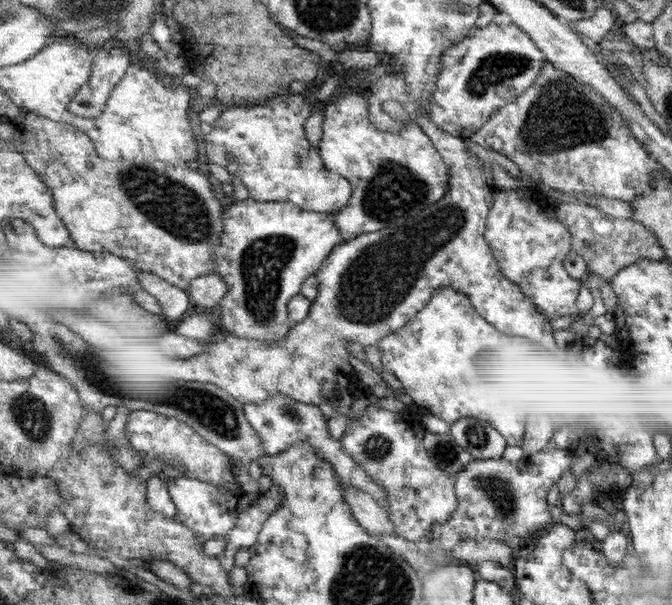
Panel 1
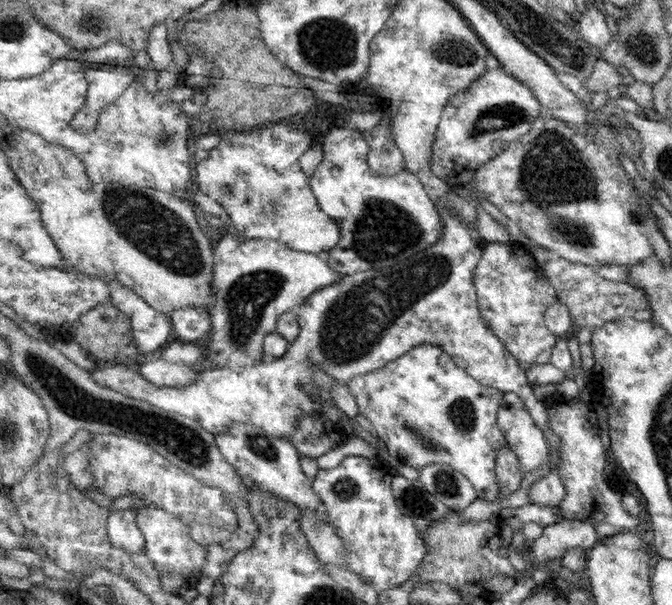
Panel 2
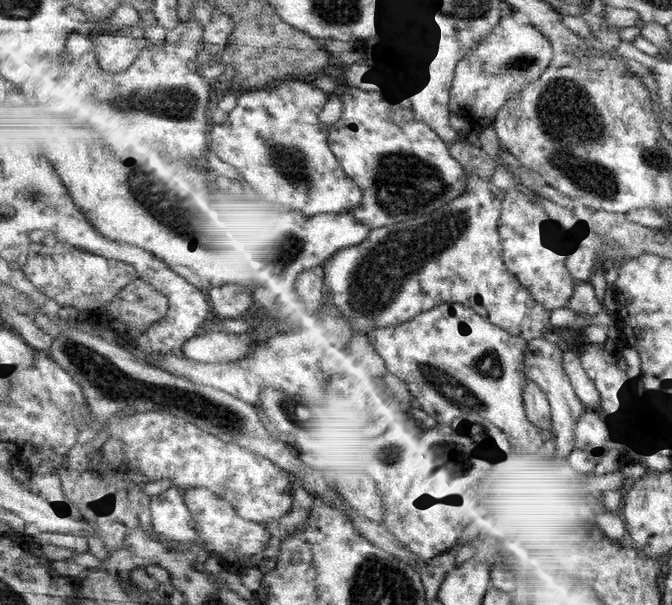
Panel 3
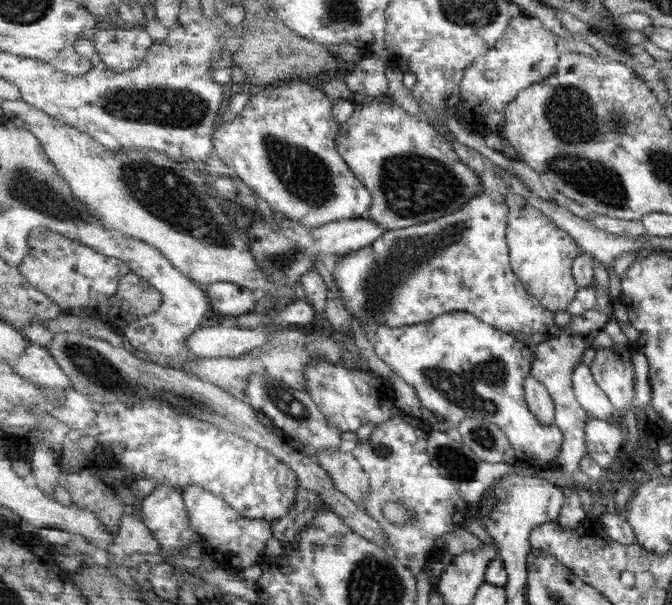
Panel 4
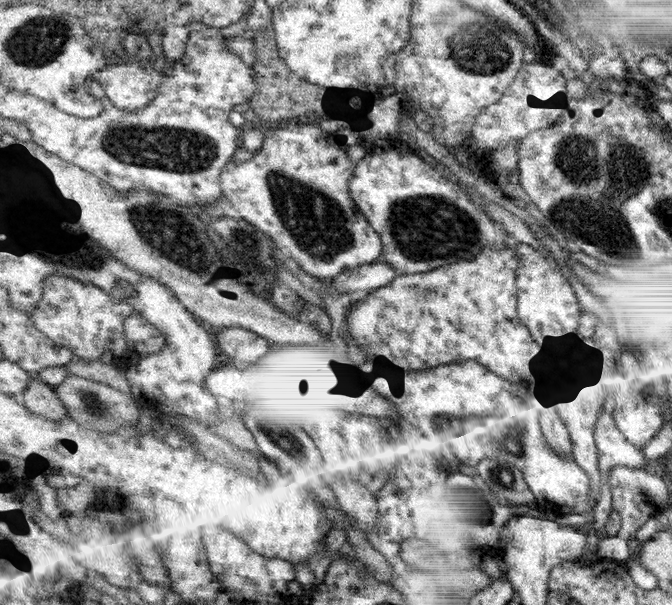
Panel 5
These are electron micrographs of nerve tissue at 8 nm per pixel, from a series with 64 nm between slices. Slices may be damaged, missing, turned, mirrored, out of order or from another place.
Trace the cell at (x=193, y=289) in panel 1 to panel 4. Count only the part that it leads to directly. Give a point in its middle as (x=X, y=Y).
(x=234, y=300)

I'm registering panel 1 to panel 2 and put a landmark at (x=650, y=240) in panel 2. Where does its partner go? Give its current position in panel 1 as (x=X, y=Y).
(x=663, y=177)

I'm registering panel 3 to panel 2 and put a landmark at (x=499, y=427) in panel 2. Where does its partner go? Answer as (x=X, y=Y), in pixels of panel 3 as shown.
(x=528, y=376)

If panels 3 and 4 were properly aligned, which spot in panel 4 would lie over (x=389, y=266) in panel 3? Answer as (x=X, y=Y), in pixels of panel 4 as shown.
(x=394, y=271)

